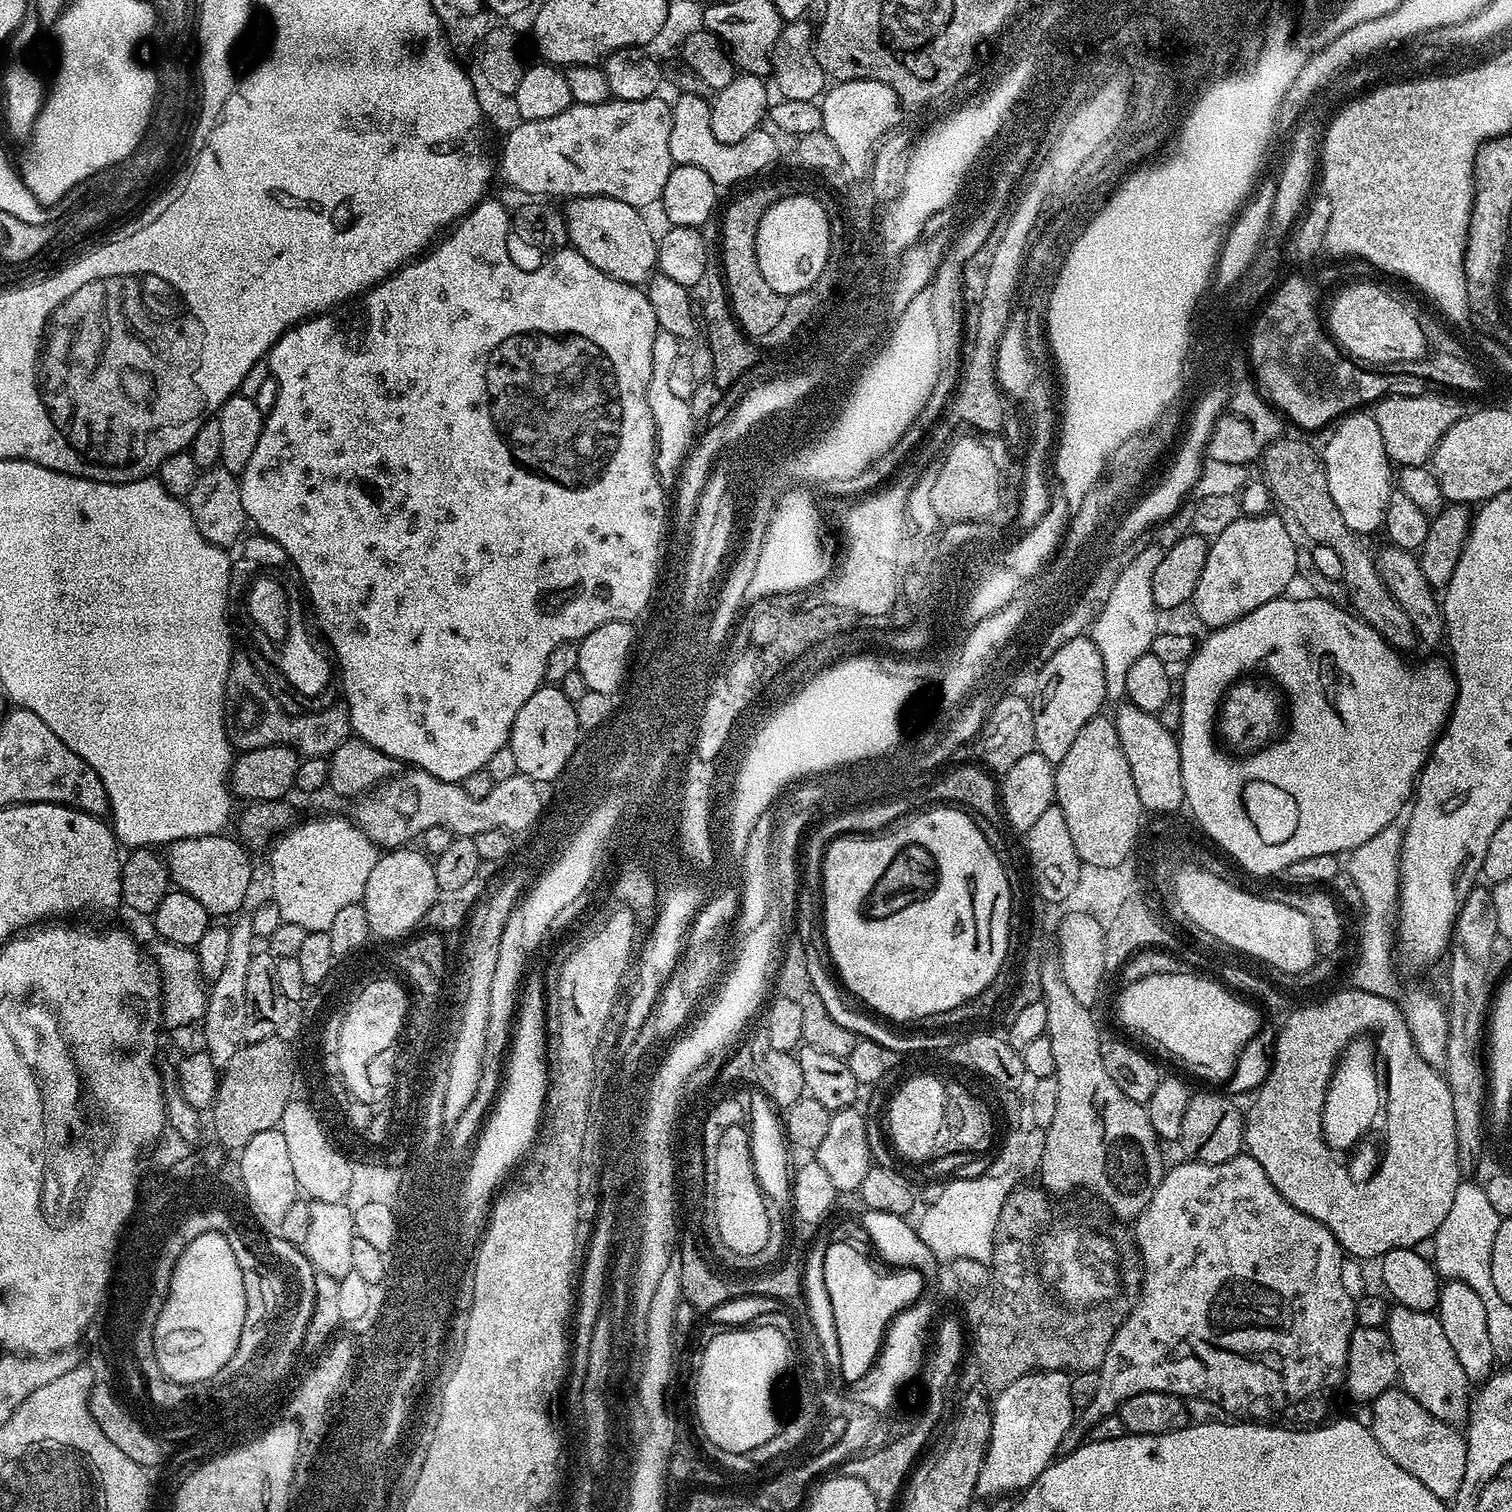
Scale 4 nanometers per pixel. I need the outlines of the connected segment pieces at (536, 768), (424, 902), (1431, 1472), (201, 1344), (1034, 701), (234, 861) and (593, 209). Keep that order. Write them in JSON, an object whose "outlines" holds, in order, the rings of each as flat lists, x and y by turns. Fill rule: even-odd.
{"outlines":[[[541,686,534,694,530,694,526,706,518,710,518,718,514,718,512,733,508,735,507,747,514,754,517,773,541,778,555,776,564,761,570,760,581,739,576,705,566,698,566,694,562,694,559,686]],[[405,846,385,851,377,859,374,870,370,870,370,878,366,878,362,901,366,918,372,921,371,928,383,932,394,942,415,933,421,927,426,910,430,910,438,898,433,861,423,851,415,852,414,849]],[[1399,1386,1387,1388,1377,1400,1371,1401,1370,1408,1372,1433,1388,1457,1402,1466,1406,1474,1418,1478,1430,1494,1445,1502,1455,1501,1458,1490,1462,1490,1462,1478,1466,1478,1468,1441,1465,1433,1459,1427,1434,1418,1422,1402]],[[214,1232,198,1234,177,1259,170,1278,169,1292,163,1299,161,1312,153,1326,153,1350,156,1362,166,1379,181,1386,200,1384,203,1380,211,1381,227,1366,229,1357,236,1352,238,1337,237,1329,227,1328,228,1315,232,1315,233,1322,239,1326,245,1323,243,1272,239,1269,226,1237],[204,1292,232,1292,232,1297,229,1300,224,1296,208,1297,204,1296]],[[1075,641,1063,650,1057,667,1036,677,1034,686,1036,693,1030,696,1030,703,1034,714,1036,751,1055,766,1066,758,1074,738,1078,738,1078,730,1101,715,1103,708,1100,707,1108,700,1106,670,1102,666,1098,646,1090,645,1087,641]],[[217,834,186,838,169,844,163,858,164,863,168,865,169,881,179,891,202,902,209,917,232,918,243,909,240,907,252,888,252,860,247,851,249,852,249,849,239,839,231,840,228,834]],[[578,196,567,201,566,219,568,222,568,244,576,249,590,266,598,266,602,274,614,278,618,282,647,285,649,276,657,271,656,250,658,247,657,237,652,237,648,224,643,220,641,209,630,206,626,202,618,202,618,198,609,196]]]}

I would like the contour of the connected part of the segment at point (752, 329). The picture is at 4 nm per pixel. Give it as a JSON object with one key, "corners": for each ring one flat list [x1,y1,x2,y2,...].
{"corners":[[769,189,753,192,752,195,744,196,743,199,729,199,728,209,720,220,721,265,719,264,719,267,722,269,724,289,728,291,728,305,732,307,732,315,735,316,744,335,749,338,770,337,773,324,776,324,784,313,786,297,770,290,770,282,762,278,756,253,758,222,775,199,775,193]]}

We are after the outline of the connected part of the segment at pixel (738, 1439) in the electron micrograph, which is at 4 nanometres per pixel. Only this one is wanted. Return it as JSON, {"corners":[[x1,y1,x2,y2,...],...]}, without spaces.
{"corners":[[736,1326,731,1330,720,1330,716,1337,704,1348,700,1356,700,1366,695,1374,701,1378,696,1394,696,1412,701,1420,706,1437,722,1450,748,1452,756,1446,777,1436,776,1412,772,1409,772,1387,776,1379,790,1368,784,1358,784,1343,778,1342,776,1334,759,1332,754,1326]]}

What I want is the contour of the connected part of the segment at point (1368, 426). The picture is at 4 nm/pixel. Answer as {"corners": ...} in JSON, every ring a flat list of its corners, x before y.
{"corners":[[1368,410,1350,412,1331,432,1332,437,1322,447,1330,498,1334,498,1334,506,1342,510,1342,519,1349,530,1357,534,1379,533,1384,526,1388,498,1394,491,1394,468,1386,454,1386,446,1382,446,1375,415]]}

